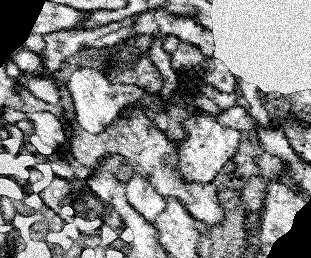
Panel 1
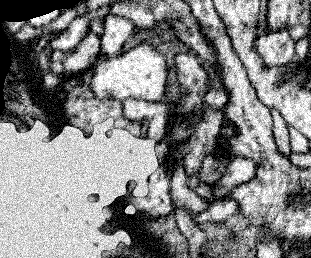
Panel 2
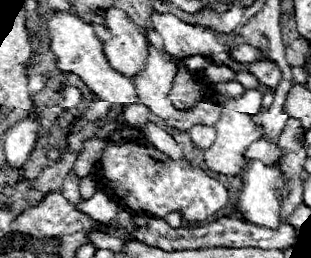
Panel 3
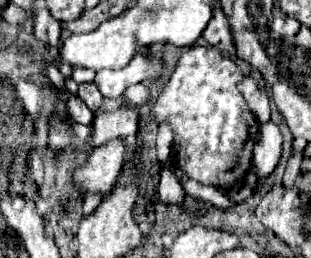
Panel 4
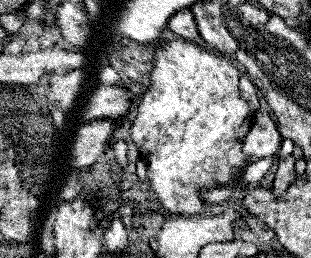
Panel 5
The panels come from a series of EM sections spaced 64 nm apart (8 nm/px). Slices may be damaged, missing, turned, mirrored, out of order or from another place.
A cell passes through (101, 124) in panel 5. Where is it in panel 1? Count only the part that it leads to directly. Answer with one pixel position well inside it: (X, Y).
(177, 232)

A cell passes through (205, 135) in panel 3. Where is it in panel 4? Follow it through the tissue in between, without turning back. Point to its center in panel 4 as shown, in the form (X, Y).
(137, 94)

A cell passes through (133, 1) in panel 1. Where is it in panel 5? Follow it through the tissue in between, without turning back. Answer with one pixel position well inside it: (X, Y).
(254, 15)

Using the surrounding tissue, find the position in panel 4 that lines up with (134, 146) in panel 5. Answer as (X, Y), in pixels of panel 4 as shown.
(156, 154)

